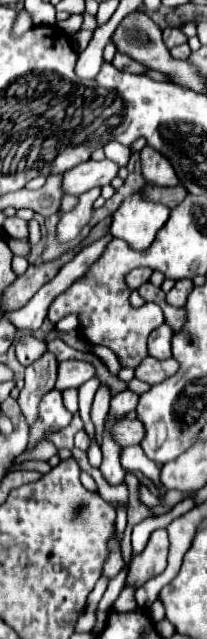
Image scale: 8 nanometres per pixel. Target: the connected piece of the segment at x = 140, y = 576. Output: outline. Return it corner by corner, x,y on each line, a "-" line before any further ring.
159,528
151,534
149,544
145,546
145,550
131,560
127,584
143,586
143,582
147,582
149,578
161,574
167,566
167,552
169,552
167,530

